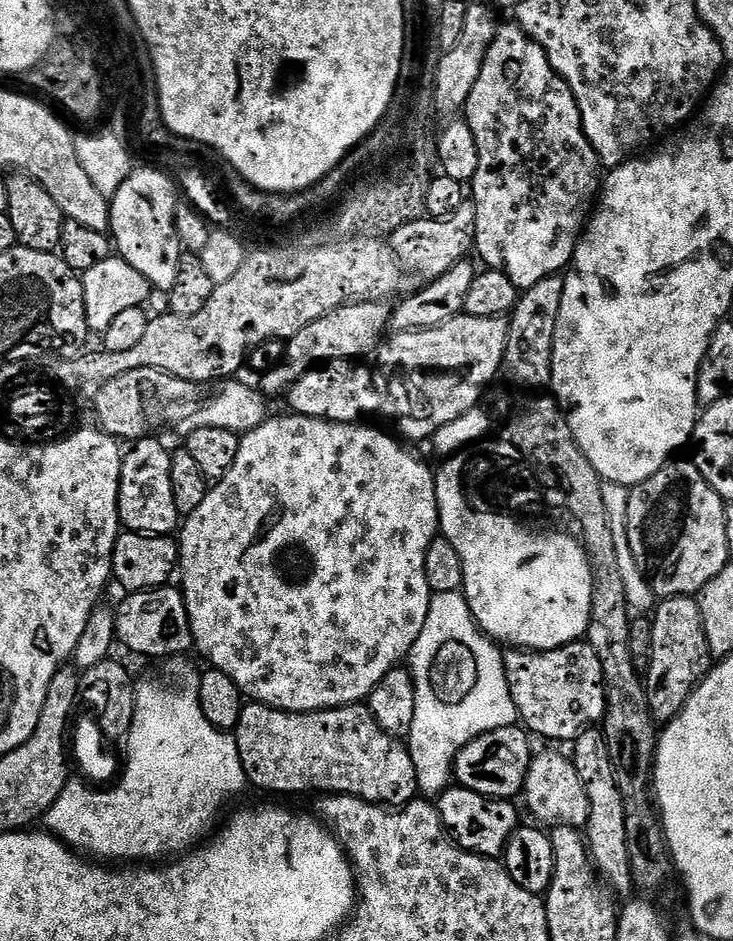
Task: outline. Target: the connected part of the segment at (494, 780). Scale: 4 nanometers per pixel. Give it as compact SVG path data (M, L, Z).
M520 726L490 730L478 738L474 738L474 742L470 742L456 756L454 765L455 783L461 788L469 788L483 796L491 796L493 800L512 800L519 797L524 791L526 774L528 773L528 767L532 764L534 755L534 747L532 748L528 739L530 739L529 733Z

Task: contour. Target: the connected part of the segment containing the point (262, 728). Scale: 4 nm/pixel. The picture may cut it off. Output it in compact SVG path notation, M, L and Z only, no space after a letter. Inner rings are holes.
M245 703L234 735L249 785L264 792L312 791L356 796L367 804L379 804L392 810L399 810L417 799L420 792L418 774L403 739L380 729L368 708L364 712L341 712L339 708L328 708L326 713L328 716L320 716L317 712L280 712L267 704Z

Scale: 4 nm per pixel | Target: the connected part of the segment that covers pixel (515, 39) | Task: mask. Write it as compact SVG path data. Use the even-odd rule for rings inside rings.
M509 22L505 28L504 25L497 27L494 42L490 50L486 50L486 58L482 62L482 74L478 74L478 82L474 82L474 90L470 90L470 98L464 103L462 116L468 121L470 130L474 134L474 142L478 146L478 170L470 182L470 199L476 205L475 255L480 255L488 263L485 265L489 269L506 273L510 282L514 282L514 286L521 290L534 286L534 282L542 282L542 278L563 273L573 263L576 244L594 211L592 203L595 200L597 203L602 192L602 165L596 157L596 151L586 138L578 102L570 86L550 66L542 46L538 46L536 41L530 39L515 23Z

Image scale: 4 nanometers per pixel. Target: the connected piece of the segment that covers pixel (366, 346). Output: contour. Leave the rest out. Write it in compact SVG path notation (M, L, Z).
M380 302L366 304L343 304L338 310L318 318L318 322L310 322L310 326L302 326L298 334L287 340L284 361L277 368L272 368L261 378L258 388L265 397L273 398L287 393L293 384L317 366L323 366L334 360L359 361L359 356L368 356L381 343L384 326L389 325L388 312Z

